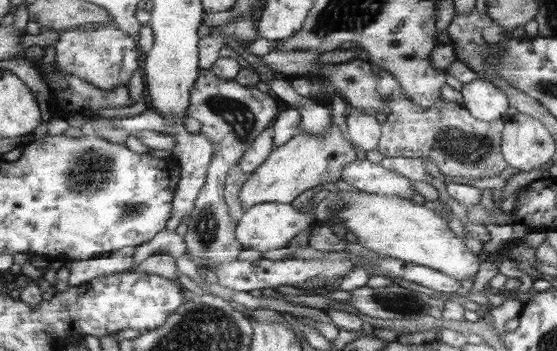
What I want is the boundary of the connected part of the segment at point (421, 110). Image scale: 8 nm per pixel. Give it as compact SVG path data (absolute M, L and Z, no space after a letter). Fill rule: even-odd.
M377 67L380 79L378 79L378 90L384 95L392 112L382 124L382 138L377 149L386 157L420 157L431 159L438 169L445 175L462 177L467 179L482 179L495 177L501 171L510 167L502 152L502 135L506 124L506 118L495 121L481 121L477 119L462 103L451 102L441 98L433 107L421 107L413 99L405 94L399 80L386 69Z

